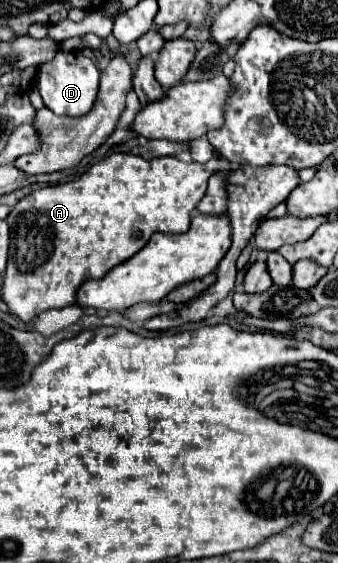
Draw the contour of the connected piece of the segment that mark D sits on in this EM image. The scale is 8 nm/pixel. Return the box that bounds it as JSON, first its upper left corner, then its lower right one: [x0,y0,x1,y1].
[37,53,99,117]

